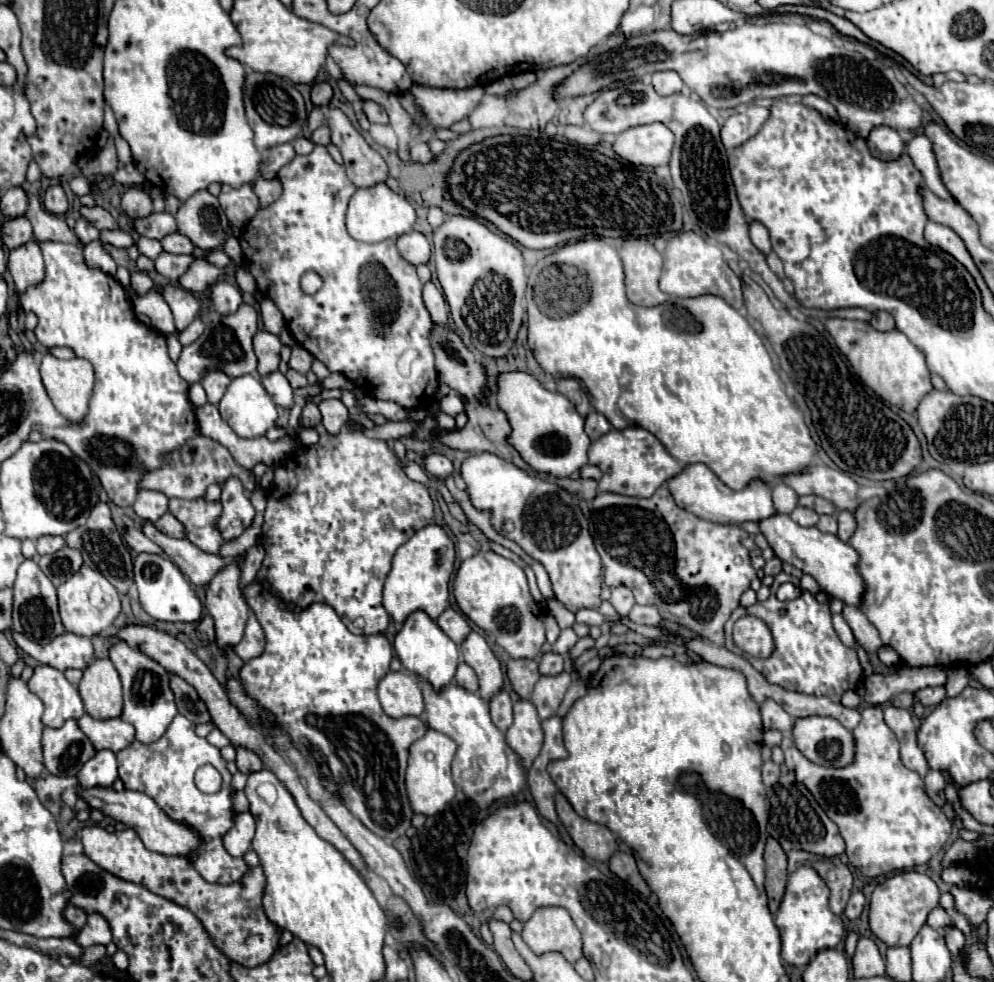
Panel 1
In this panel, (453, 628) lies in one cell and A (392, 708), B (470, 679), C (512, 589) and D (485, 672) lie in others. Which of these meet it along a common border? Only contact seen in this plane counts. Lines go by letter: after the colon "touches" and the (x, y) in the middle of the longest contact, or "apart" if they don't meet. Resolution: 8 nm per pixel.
A: apart
B: apart
C: touches (462, 613)
D: touches (464, 639)

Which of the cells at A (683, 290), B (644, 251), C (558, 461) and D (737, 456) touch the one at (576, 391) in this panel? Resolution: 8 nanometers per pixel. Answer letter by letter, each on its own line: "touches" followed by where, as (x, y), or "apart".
A: apart
B: apart
C: touches (569, 400)
D: touches (579, 382)

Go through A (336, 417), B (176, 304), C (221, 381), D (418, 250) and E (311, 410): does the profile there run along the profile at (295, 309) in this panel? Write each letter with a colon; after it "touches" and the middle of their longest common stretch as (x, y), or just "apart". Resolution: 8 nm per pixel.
A: apart
B: apart
C: apart
D: touches (403, 256)
E: apart

